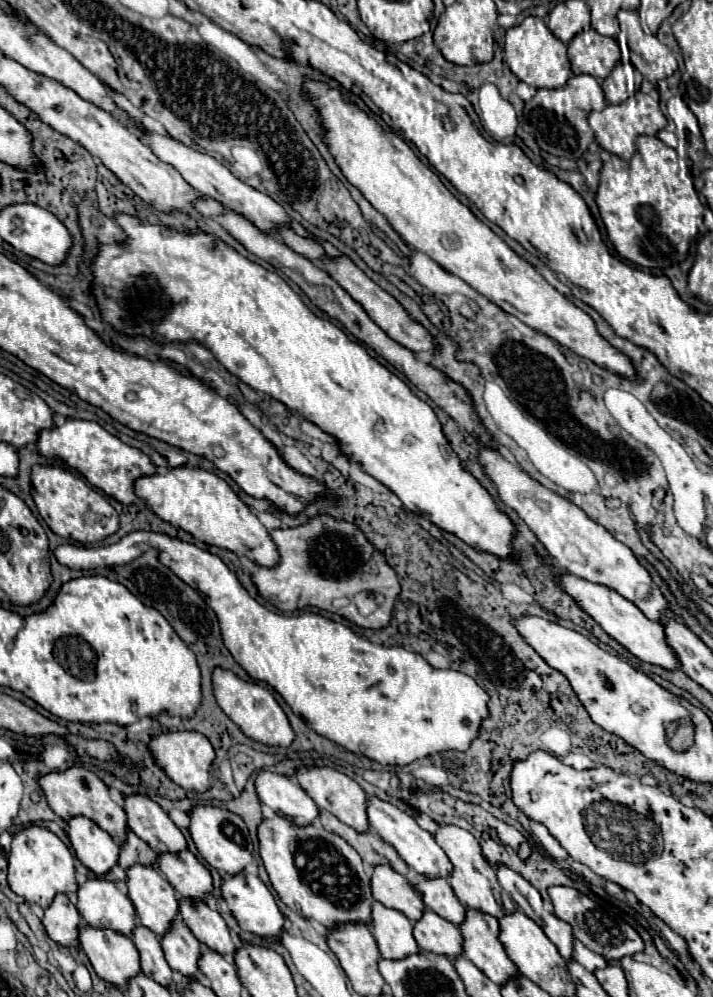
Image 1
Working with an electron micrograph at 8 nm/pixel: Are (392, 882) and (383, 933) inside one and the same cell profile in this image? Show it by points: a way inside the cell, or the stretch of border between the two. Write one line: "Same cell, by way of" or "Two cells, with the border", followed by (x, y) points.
Two cells, with the border (374, 901), (380, 902), (387, 908), (403, 912), (414, 923)

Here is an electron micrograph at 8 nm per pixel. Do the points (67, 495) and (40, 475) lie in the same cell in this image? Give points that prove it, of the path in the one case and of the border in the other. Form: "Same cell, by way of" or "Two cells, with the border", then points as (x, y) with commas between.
Same cell, by way of (63, 480)

